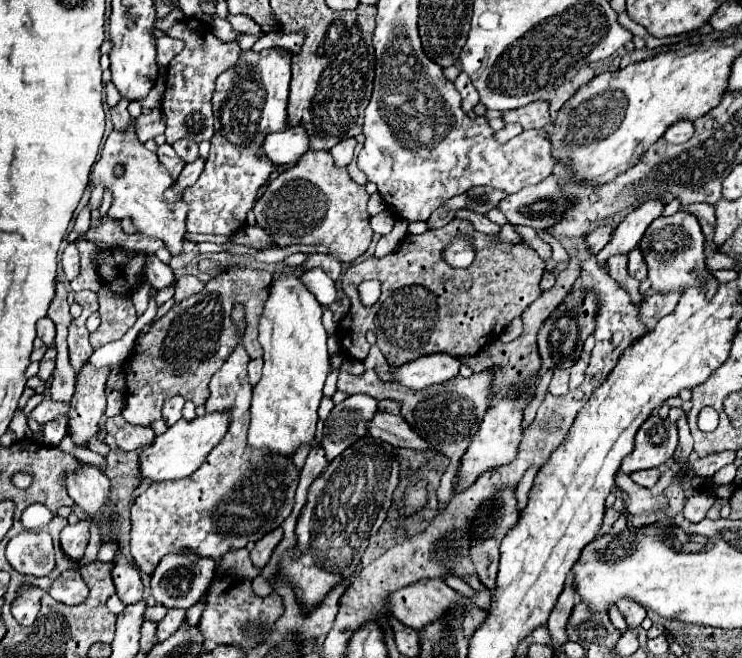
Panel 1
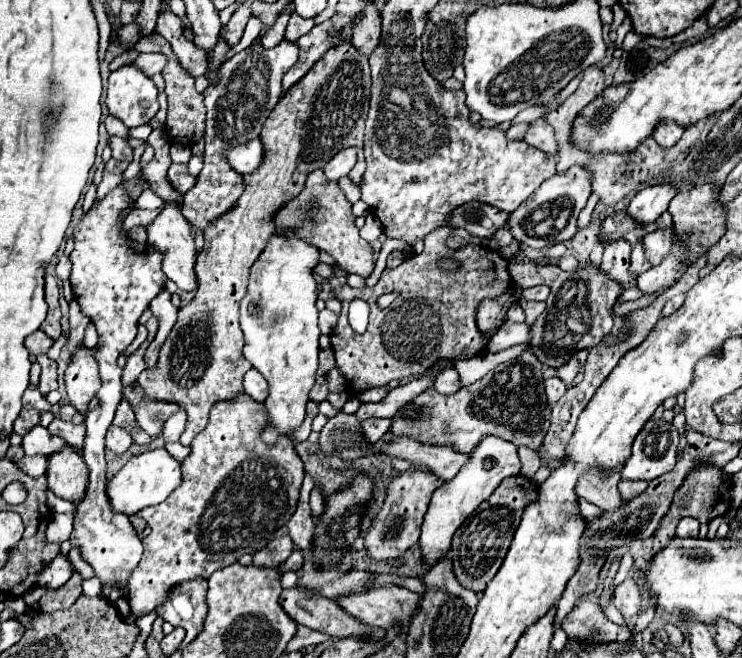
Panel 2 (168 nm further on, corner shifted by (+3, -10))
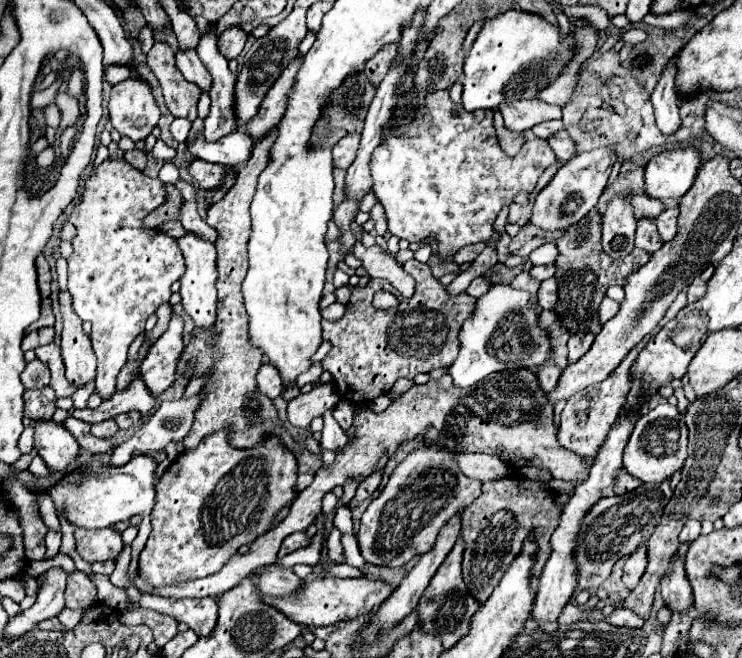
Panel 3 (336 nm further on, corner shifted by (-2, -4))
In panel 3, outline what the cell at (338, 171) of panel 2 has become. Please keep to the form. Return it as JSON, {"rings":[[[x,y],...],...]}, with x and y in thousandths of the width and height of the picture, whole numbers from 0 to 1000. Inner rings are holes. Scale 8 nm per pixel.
{"rings":[[[470,204],[449,222],[449,249],[451,249],[451,255],[468,258],[473,252],[473,243],[478,243],[478,231],[484,225],[484,210],[487,210],[484,204]]]}

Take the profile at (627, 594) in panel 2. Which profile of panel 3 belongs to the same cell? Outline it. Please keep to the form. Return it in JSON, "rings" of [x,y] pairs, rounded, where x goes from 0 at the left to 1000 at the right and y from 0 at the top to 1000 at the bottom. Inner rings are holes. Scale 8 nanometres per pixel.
{"rings":[[[864,827],[848,845],[848,851],[842,854],[842,863],[840,863],[840,888],[842,888],[842,894],[850,897],[850,894],[856,894],[861,888],[861,878],[867,875],[869,860],[872,860],[872,833],[869,833],[869,827]]]}

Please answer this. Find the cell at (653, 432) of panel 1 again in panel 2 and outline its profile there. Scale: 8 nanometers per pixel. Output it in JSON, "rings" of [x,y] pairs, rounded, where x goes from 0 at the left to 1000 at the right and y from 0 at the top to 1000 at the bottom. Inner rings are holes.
{"rings":[[[873,638],[860,657],[852,690],[838,711],[838,726],[844,729],[881,729],[903,717],[911,705],[911,678],[916,657],[906,641]]]}

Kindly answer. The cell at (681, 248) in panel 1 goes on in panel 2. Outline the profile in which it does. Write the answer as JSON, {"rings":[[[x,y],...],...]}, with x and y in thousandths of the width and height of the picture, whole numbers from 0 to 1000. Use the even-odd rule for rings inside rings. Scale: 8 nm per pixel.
{"rings":[[[898,347],[895,350],[881,350],[881,353],[868,359],[865,371],[871,377],[871,389],[873,389],[876,401],[884,404],[884,398],[898,392],[898,386],[906,377],[906,353],[900,353]]]}

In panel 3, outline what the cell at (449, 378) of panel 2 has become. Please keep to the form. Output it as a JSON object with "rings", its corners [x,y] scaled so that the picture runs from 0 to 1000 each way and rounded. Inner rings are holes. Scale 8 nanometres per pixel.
{"rings":[[[686,432],[662,435],[659,444],[643,456],[635,486],[624,492],[621,532],[605,559],[611,584],[616,590],[632,590],[662,565],[729,556],[740,535],[740,514],[737,505],[721,492],[721,477],[724,468],[713,465],[710,444],[694,441]]]}

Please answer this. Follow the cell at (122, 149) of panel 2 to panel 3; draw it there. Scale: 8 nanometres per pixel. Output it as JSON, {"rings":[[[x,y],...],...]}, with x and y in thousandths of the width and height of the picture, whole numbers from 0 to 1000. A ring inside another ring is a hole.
{"rings":[[[179,225],[179,228],[171,228],[171,231],[168,231],[168,243],[171,243],[179,255],[193,258],[193,255],[195,255],[195,246],[198,246],[198,237],[195,237],[195,231]]]}

